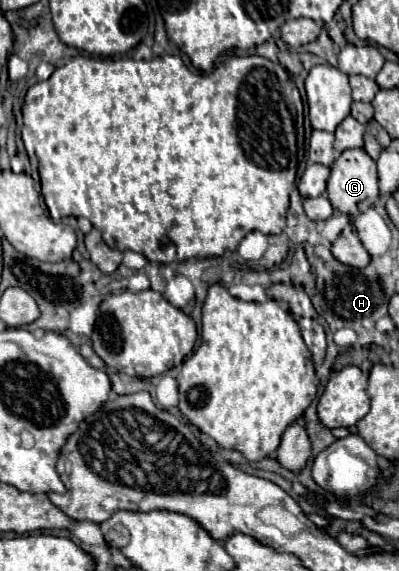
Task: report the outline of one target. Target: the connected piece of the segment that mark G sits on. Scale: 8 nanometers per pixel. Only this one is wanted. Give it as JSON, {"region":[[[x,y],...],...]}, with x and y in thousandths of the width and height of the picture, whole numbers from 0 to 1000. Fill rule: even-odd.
{"region":[[[862,263],[852,277],[832,287],[822,312],[822,347],[842,368],[857,375],[897,375],[902,368],[922,364],[947,350],[947,308],[942,308],[942,284],[922,277],[917,263]]]}

